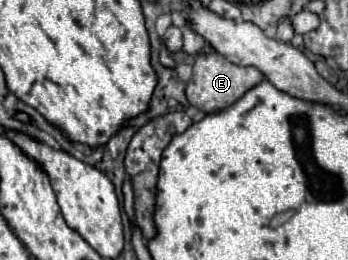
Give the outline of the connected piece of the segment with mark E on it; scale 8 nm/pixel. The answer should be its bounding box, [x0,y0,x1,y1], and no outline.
[187,52,263,112]

